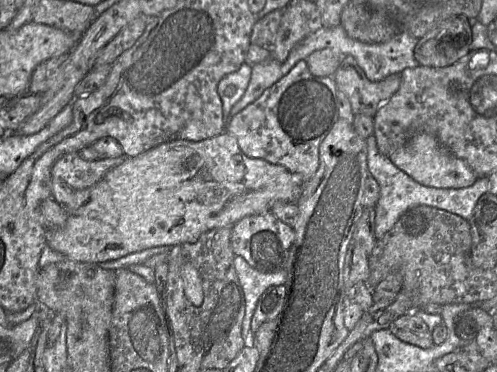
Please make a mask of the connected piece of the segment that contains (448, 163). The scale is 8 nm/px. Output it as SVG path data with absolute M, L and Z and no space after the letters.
M426 133L415 135L388 158L416 182L427 187L460 189L473 185L478 179L464 160L455 157L436 138Z

